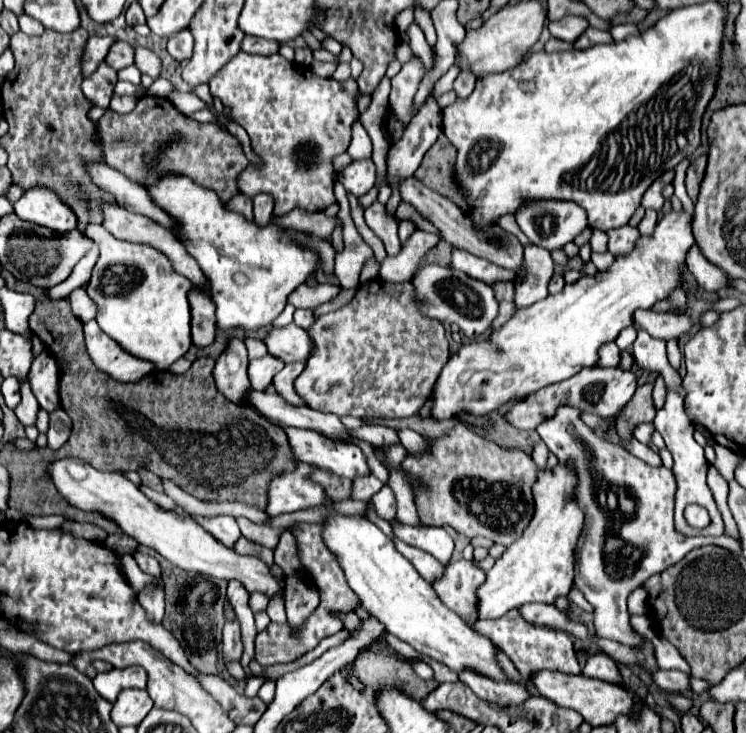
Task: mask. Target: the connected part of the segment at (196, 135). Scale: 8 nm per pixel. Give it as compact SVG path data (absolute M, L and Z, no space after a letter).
M144 95L128 115L108 109L98 121L98 137L104 147L104 161L132 181L146 185L158 181L166 173L182 173L194 183L214 189L224 203L238 193L236 179L248 165L236 137L220 129L216 123L198 123L184 117L164 97Z

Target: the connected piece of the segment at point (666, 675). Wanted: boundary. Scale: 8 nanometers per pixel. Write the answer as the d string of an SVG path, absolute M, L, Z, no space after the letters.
M654 671L652 673L652 681L658 689L668 691L668 693L684 693L690 689L688 685L688 675L682 671Z

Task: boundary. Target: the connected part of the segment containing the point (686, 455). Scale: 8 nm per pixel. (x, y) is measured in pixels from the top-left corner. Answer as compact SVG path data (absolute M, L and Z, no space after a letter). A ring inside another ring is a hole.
M668 393L666 397L666 405L656 413L656 419L654 419L654 425L656 425L656 431L664 437L666 441L666 447L668 451L672 453L674 457L674 467L672 467L672 473L676 477L676 513L674 513L674 523L676 523L676 529L682 533L682 535L722 535L724 533L724 523L722 523L722 517L718 513L718 507L714 503L714 497L712 497L712 491L710 487L706 485L706 473L708 473L708 461L704 457L704 449L696 443L696 439L692 437L694 433L694 425L692 421L686 417L686 411L684 411L684 403L682 403L682 397L676 395L676 393ZM690 503L698 503L702 507L708 509L710 513L710 527L706 529L694 529L686 523L684 519L684 507L690 505Z

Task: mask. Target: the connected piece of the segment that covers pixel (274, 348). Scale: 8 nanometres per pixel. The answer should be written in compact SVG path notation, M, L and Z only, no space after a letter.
M290 323L282 329L272 329L266 339L264 345L268 347L268 353L282 359L284 363L290 361L306 361L310 351L312 351L312 341L306 333L306 329Z

